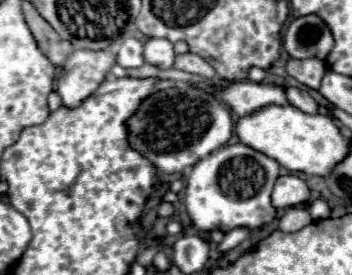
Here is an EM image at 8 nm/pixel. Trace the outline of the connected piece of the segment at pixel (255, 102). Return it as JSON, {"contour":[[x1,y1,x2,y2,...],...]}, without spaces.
{"contour":[[239,81,227,85,219,93,221,103,231,107,239,117,251,115,267,105,289,105,285,99,285,87,273,83,253,83,253,81]]}

